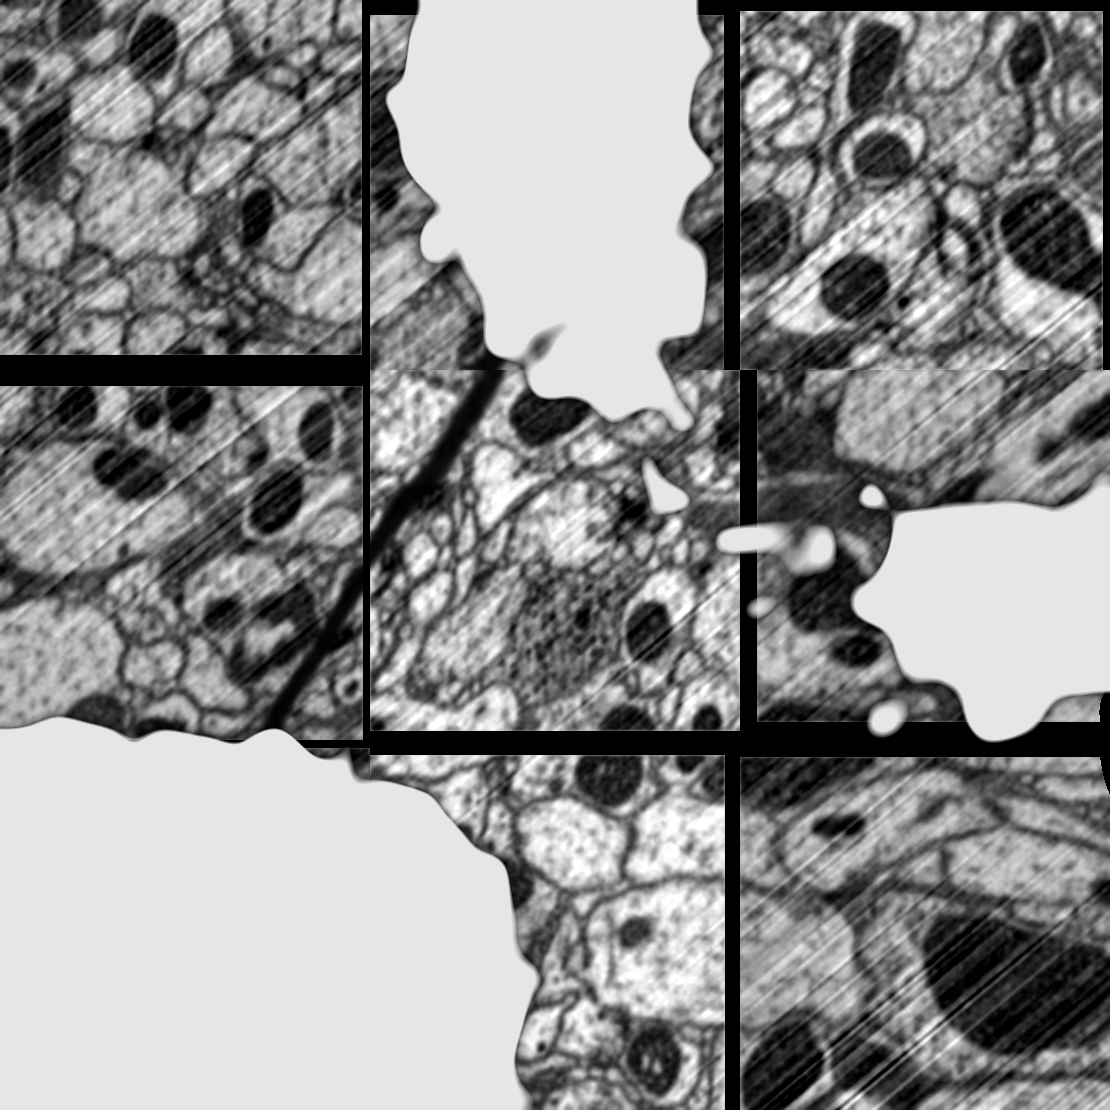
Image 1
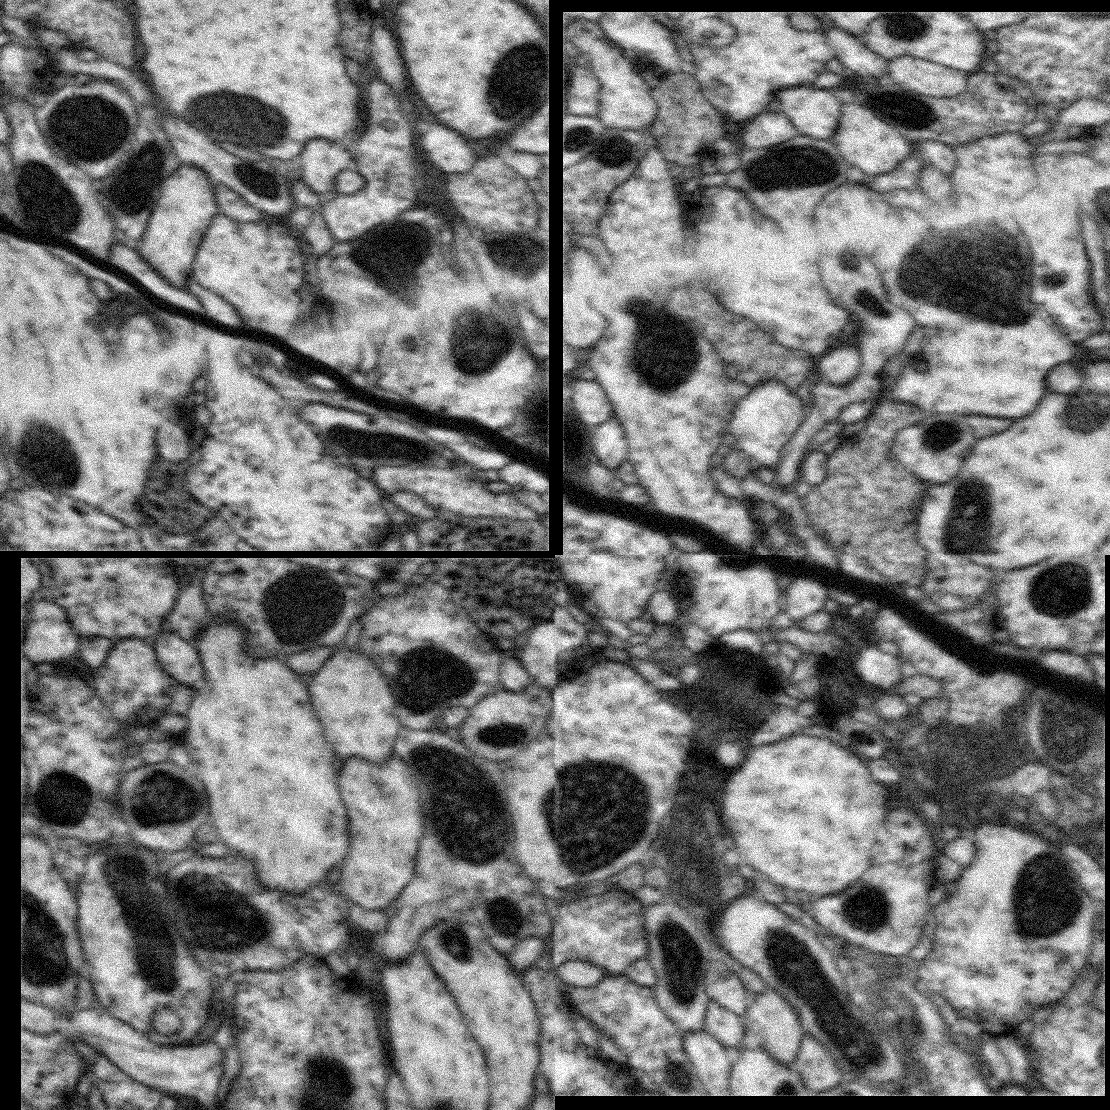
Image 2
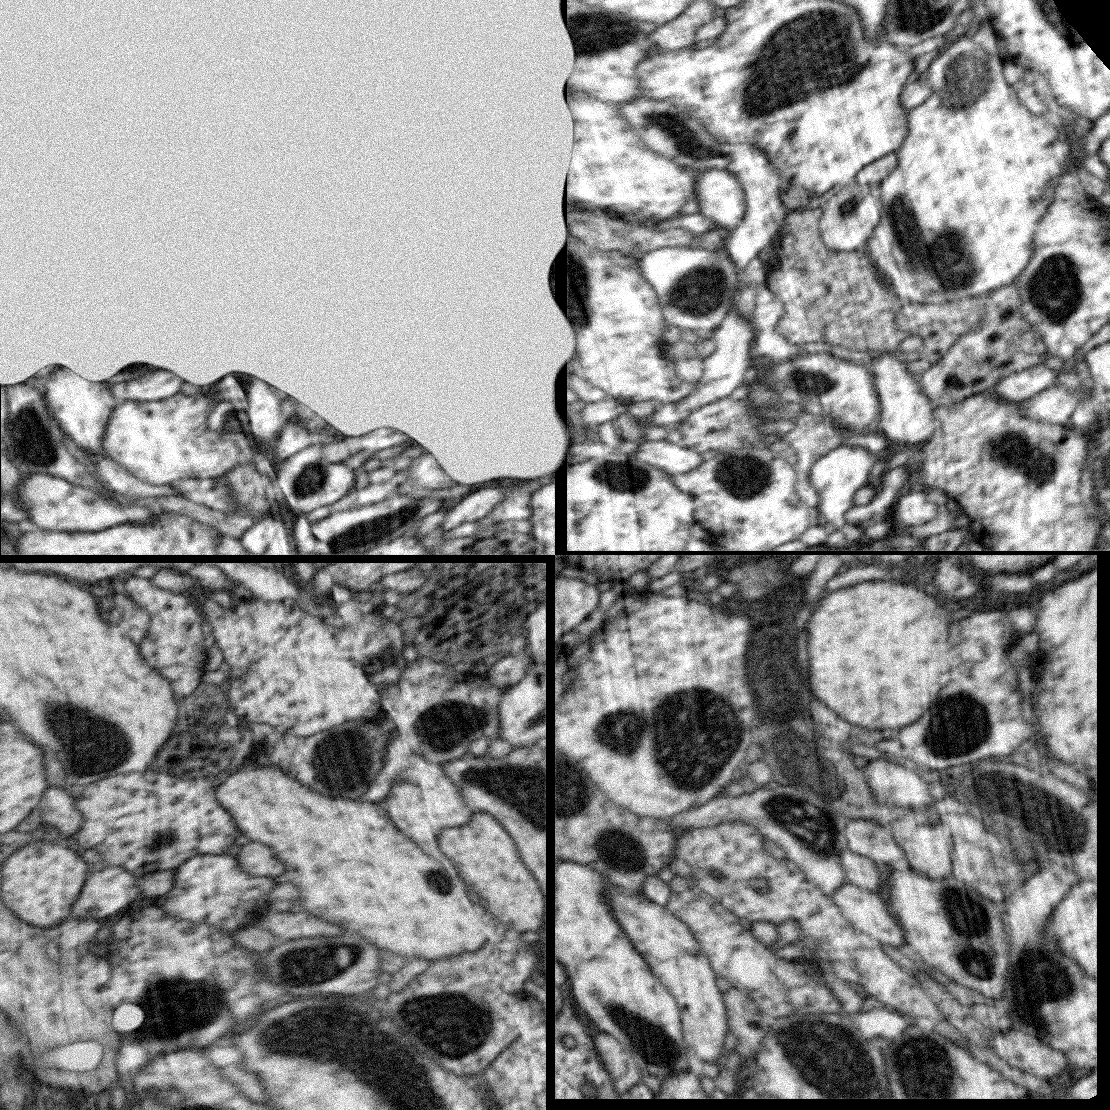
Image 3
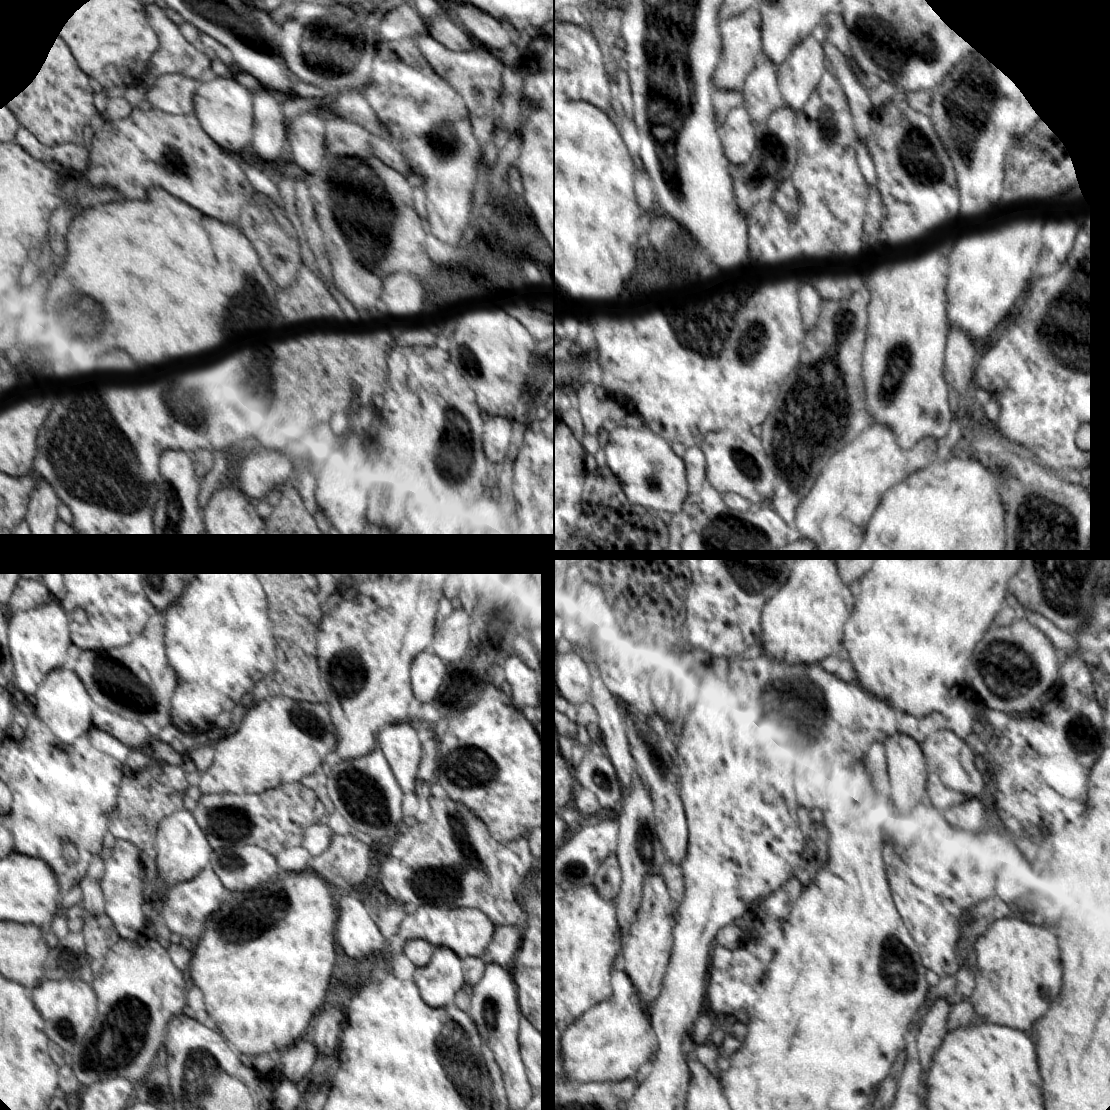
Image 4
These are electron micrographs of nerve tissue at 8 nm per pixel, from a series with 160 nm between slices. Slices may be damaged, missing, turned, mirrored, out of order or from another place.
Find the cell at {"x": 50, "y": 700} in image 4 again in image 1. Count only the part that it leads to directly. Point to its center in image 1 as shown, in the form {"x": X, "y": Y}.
{"x": 217, "y": 162}

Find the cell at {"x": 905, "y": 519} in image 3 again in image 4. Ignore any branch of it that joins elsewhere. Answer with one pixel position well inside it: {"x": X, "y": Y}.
{"x": 430, "y": 118}

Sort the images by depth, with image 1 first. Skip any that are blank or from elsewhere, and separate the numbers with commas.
1, 4, 2, 3

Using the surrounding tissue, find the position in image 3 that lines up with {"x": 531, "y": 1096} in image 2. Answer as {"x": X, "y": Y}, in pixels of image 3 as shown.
{"x": 711, "y": 1006}

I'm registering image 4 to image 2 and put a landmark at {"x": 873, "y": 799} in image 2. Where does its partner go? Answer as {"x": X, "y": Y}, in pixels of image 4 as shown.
{"x": 521, "y": 138}

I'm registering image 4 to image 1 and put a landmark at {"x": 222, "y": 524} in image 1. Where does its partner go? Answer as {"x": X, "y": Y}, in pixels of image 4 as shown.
{"x": 361, "y": 841}

